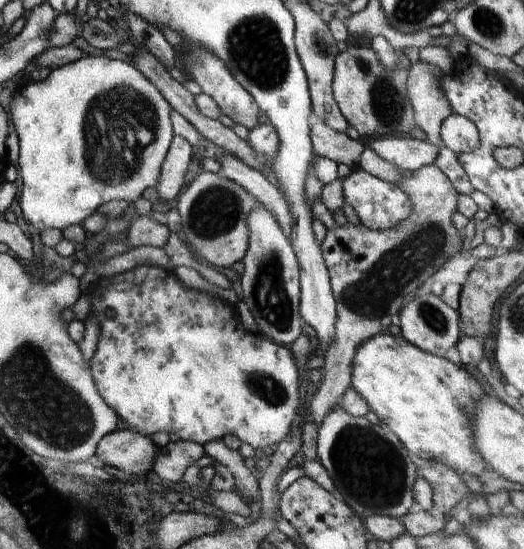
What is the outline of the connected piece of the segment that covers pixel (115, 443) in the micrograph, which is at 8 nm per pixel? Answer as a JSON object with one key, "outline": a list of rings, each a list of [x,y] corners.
{"outline":[[[118,429],[105,435],[98,446],[99,460],[105,464],[125,472],[125,474],[137,474],[147,476],[152,472],[154,460],[159,455],[159,449],[152,441],[151,436],[145,436],[140,432],[130,429]]]}

